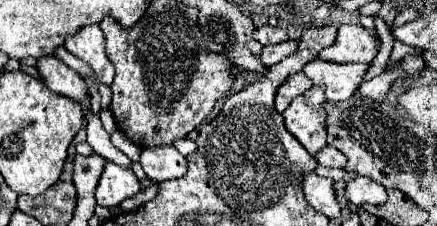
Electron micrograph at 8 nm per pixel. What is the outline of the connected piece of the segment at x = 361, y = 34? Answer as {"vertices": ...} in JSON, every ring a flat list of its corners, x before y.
{"vertices":[[342,25,334,45,322,49,318,57,330,63,372,63,376,53,378,43,372,31,362,25]]}

